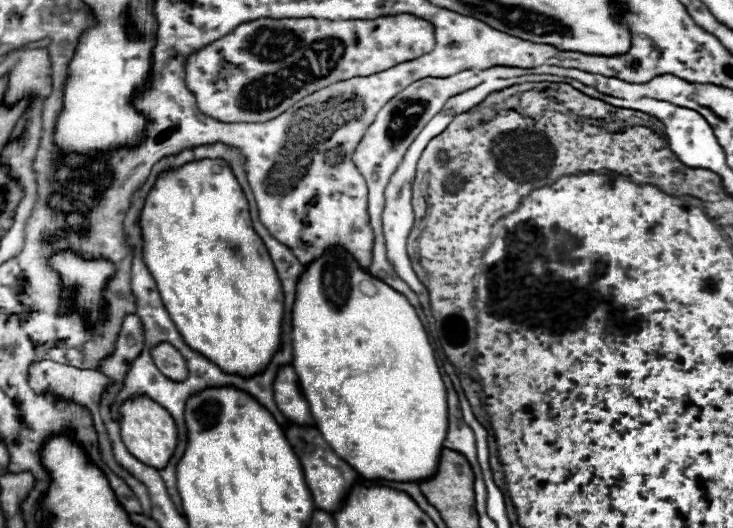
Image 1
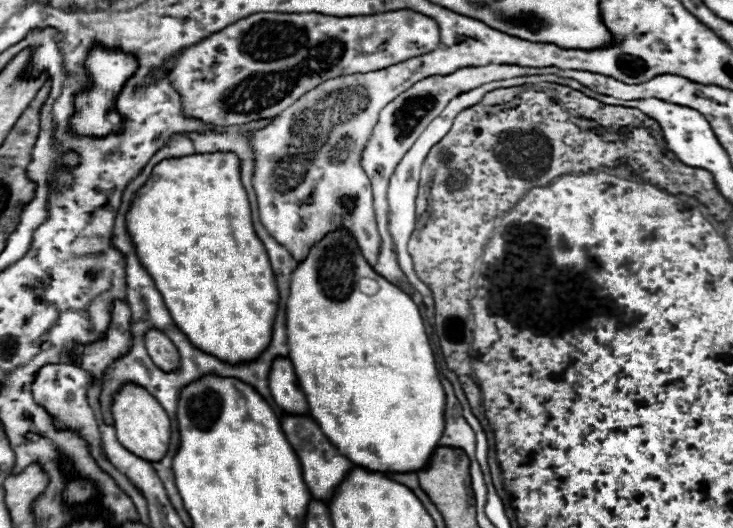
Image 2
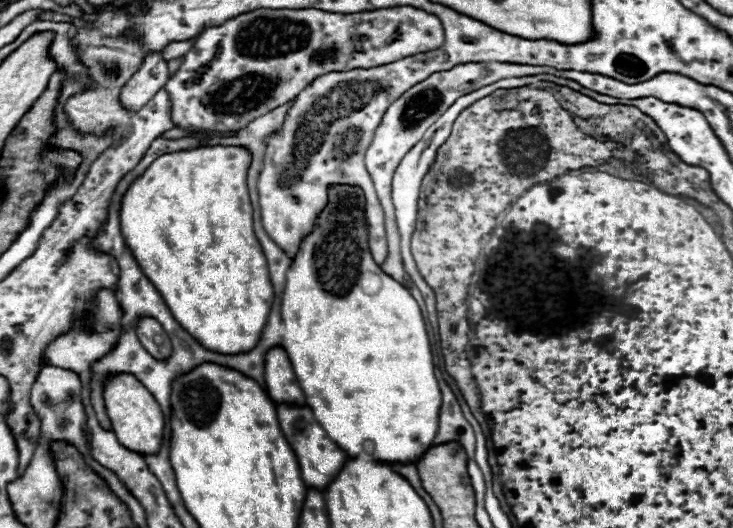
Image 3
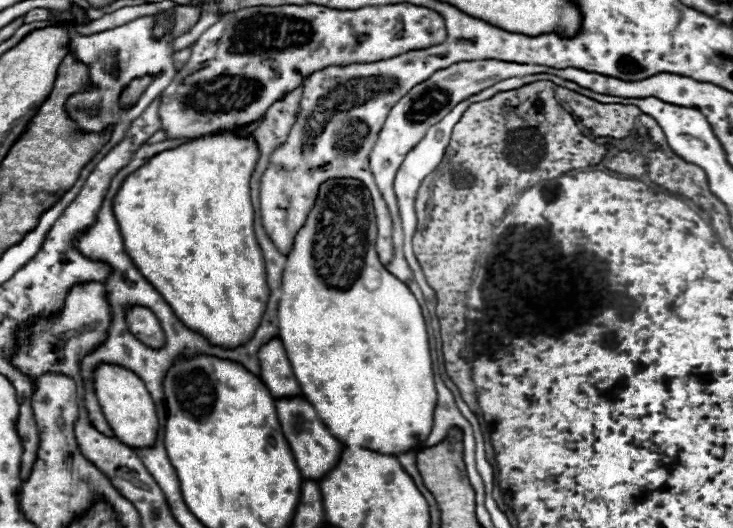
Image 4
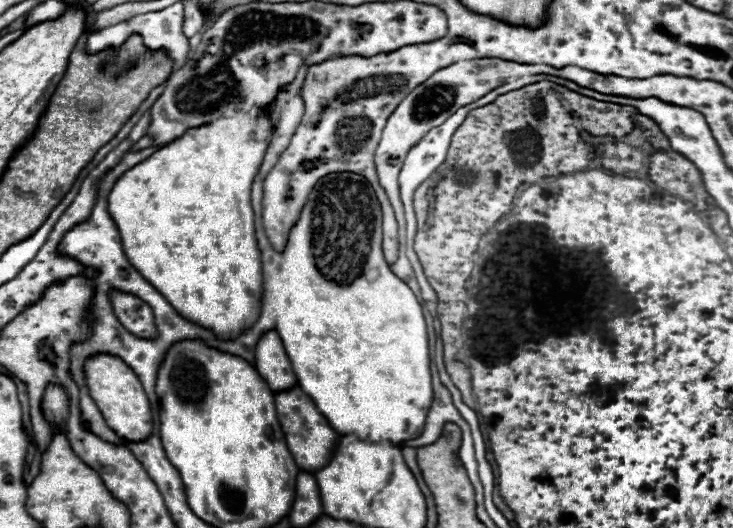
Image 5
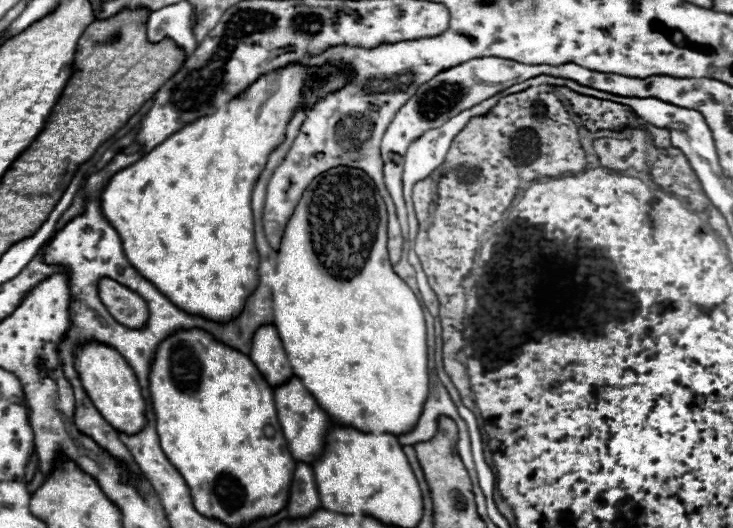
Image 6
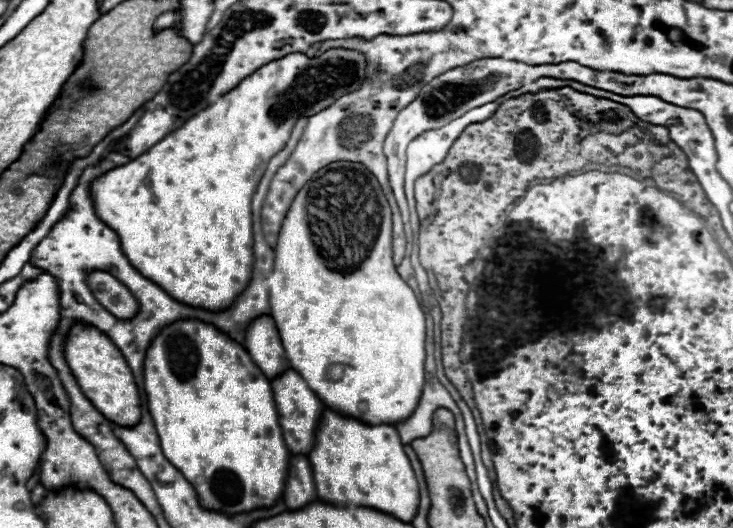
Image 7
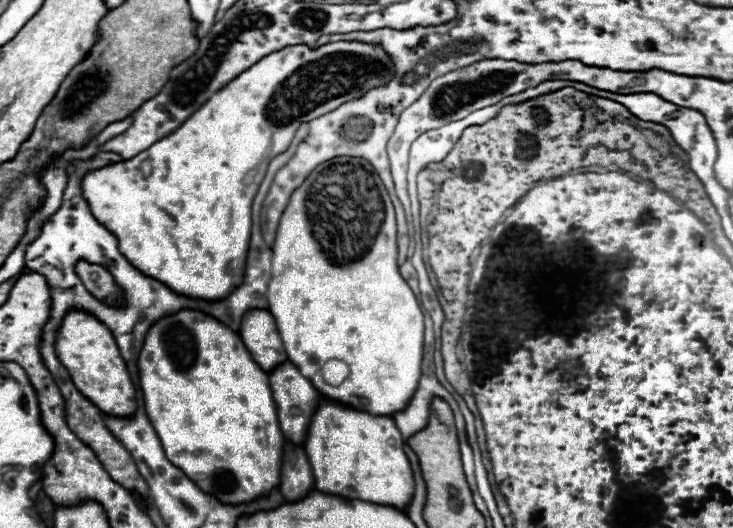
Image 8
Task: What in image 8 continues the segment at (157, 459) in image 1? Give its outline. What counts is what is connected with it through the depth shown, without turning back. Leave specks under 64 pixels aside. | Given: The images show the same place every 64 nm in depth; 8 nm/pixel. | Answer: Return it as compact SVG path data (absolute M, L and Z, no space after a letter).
M72 308L66 312L56 332L56 356L68 370L76 388L94 402L102 412L116 416L132 416L136 410L136 388L130 380L126 362L122 360L112 332L92 314Z

